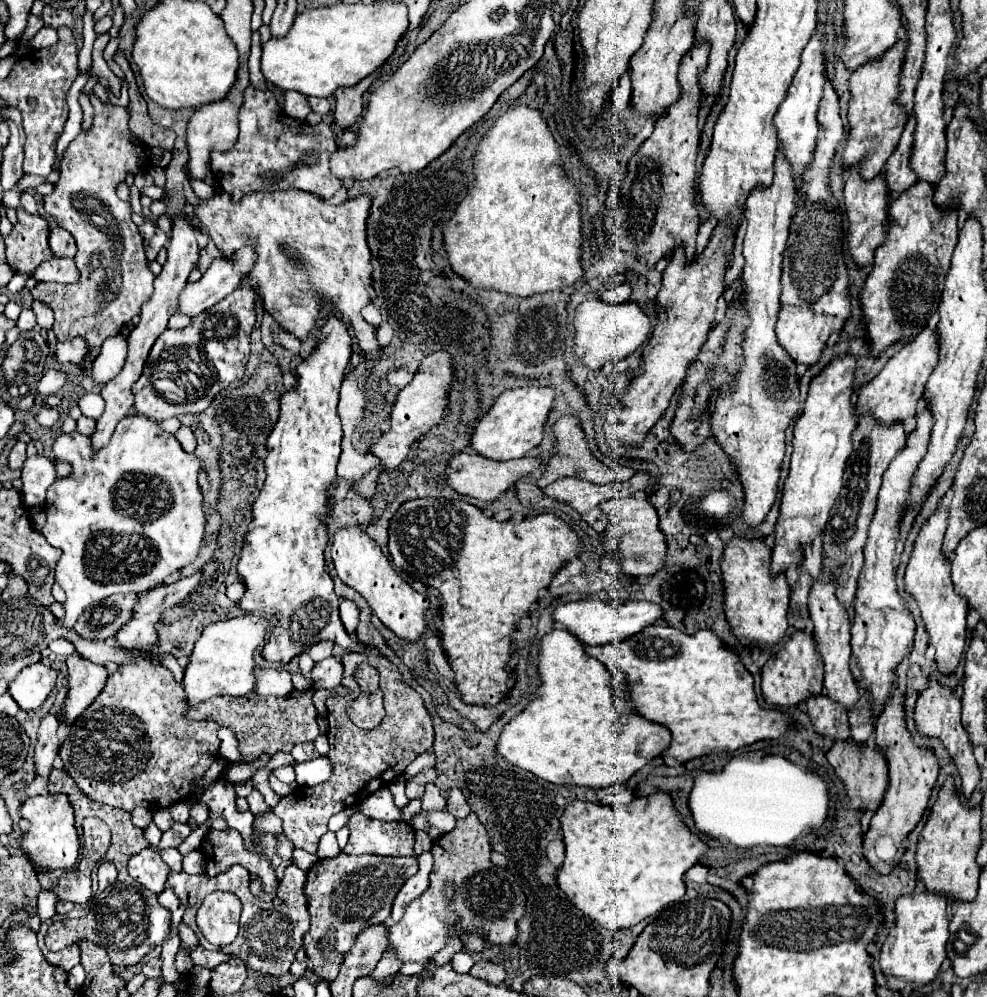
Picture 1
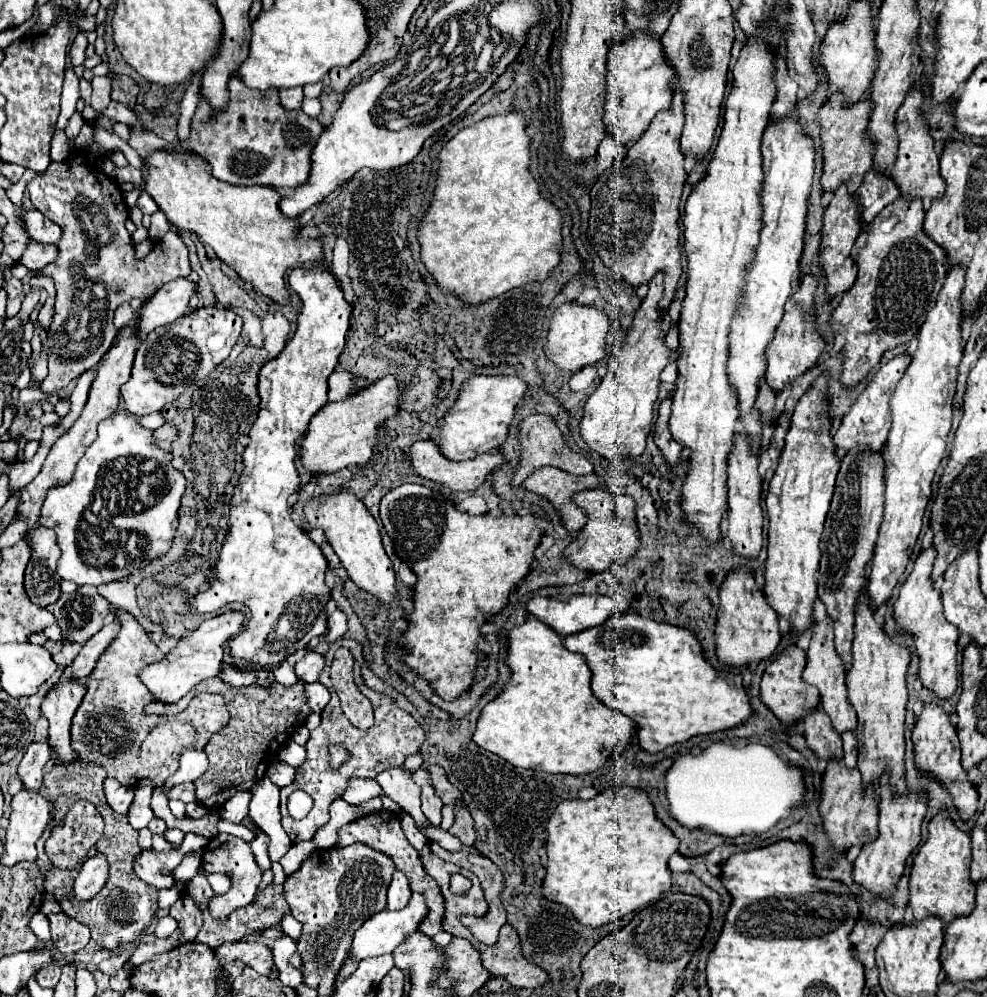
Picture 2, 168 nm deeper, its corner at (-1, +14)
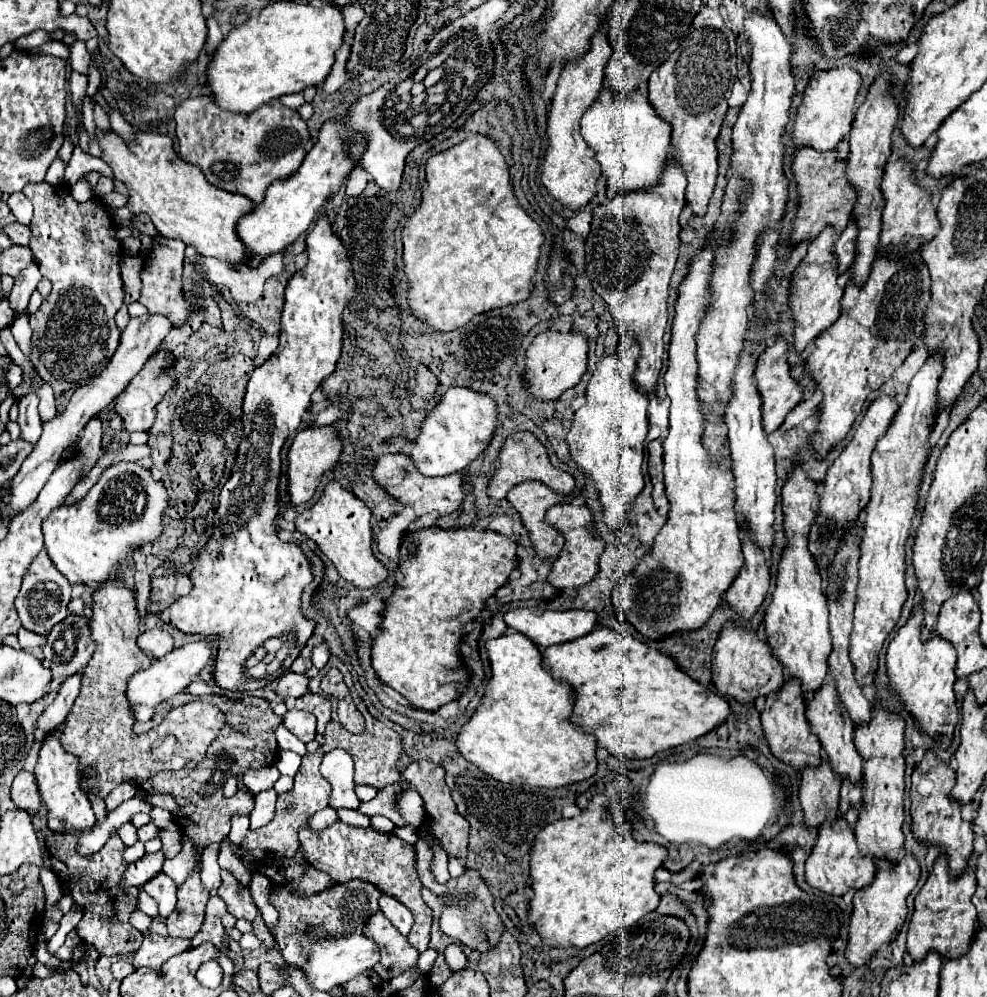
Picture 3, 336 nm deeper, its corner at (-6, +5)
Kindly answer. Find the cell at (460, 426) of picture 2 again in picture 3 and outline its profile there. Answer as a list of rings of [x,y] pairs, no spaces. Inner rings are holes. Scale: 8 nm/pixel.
[[[452,387],[440,397],[438,405],[420,423],[420,433],[412,445],[410,459],[426,477],[458,473],[466,465],[470,465],[470,461],[474,461],[482,451],[486,451],[496,427],[496,405],[490,395],[476,393],[466,387]]]

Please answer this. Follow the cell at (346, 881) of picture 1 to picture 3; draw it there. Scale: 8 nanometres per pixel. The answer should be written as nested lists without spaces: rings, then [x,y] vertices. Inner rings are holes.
[[[348,881],[348,883],[336,883],[332,885],[330,889],[322,891],[322,893],[316,893],[316,895],[310,895],[310,897],[300,897],[300,895],[294,895],[290,893],[286,887],[280,887],[278,891],[270,893],[270,903],[274,905],[274,909],[278,911],[278,923],[274,929],[270,929],[274,941],[276,941],[276,947],[280,951],[280,955],[284,957],[286,963],[294,963],[294,965],[302,965],[306,959],[302,959],[302,947],[308,945],[310,941],[316,941],[320,937],[344,937],[344,935],[350,935],[358,929],[362,929],[368,921],[370,915],[378,913],[380,907],[378,907],[378,899],[380,899],[380,891],[370,885],[370,883],[364,883],[364,881]],[[308,925],[322,925],[324,927],[324,933],[318,933],[318,935],[302,935],[302,931],[308,927]]]

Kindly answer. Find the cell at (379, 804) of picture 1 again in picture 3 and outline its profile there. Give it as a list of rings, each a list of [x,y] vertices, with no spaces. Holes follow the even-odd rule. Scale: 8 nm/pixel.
[[[334,749],[326,753],[320,771],[332,785],[332,809],[356,809],[360,805],[360,799],[354,793],[354,762],[346,751]]]

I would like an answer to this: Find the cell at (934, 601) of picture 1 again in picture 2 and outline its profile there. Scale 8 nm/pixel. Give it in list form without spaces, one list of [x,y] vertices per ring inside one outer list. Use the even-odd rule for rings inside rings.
[[[933,544],[917,556],[913,570],[909,572],[905,584],[899,590],[899,598],[895,602],[895,620],[899,622],[901,630],[907,634],[915,636],[915,646],[917,654],[921,658],[919,662],[919,678],[923,686],[931,688],[937,692],[937,698],[949,698],[955,688],[957,688],[957,678],[959,678],[959,668],[957,668],[957,638],[959,630],[957,626],[949,624],[949,620],[943,616],[943,606],[941,606],[941,594],[935,588],[931,580],[931,568],[935,560],[935,548]]]

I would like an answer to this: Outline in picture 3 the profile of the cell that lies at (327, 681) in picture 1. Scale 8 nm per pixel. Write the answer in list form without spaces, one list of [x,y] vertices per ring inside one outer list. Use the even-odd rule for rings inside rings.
[[[288,673],[278,679],[278,685],[274,689],[282,699],[286,697],[302,697],[308,693],[308,677],[302,673]]]

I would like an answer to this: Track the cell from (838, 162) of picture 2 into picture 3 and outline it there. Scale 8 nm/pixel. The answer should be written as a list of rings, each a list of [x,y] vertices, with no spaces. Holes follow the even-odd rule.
[[[802,147],[796,151],[796,157],[792,161],[792,173],[796,179],[800,203],[796,217],[792,221],[792,233],[788,239],[790,247],[816,239],[826,227],[834,227],[834,233],[840,235],[852,217],[856,197],[854,197],[854,189],[846,181],[846,173],[844,173],[846,161],[836,161],[834,157],[836,151],[818,153],[810,147]]]

